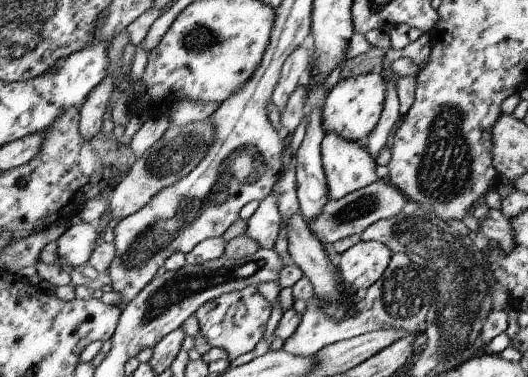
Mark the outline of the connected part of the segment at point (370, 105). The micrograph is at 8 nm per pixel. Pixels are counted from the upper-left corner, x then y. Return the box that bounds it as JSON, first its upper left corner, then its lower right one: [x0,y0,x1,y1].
[322,73,385,142]

